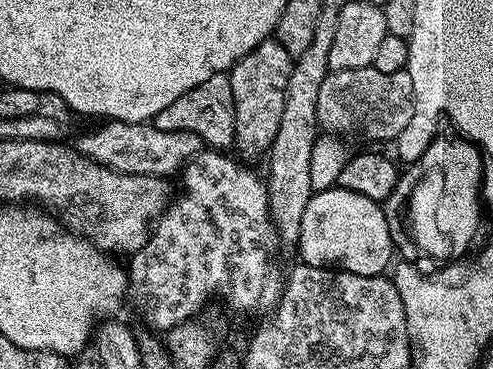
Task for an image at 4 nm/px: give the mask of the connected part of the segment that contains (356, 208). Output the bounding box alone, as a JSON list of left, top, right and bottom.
[299,185,394,277]

